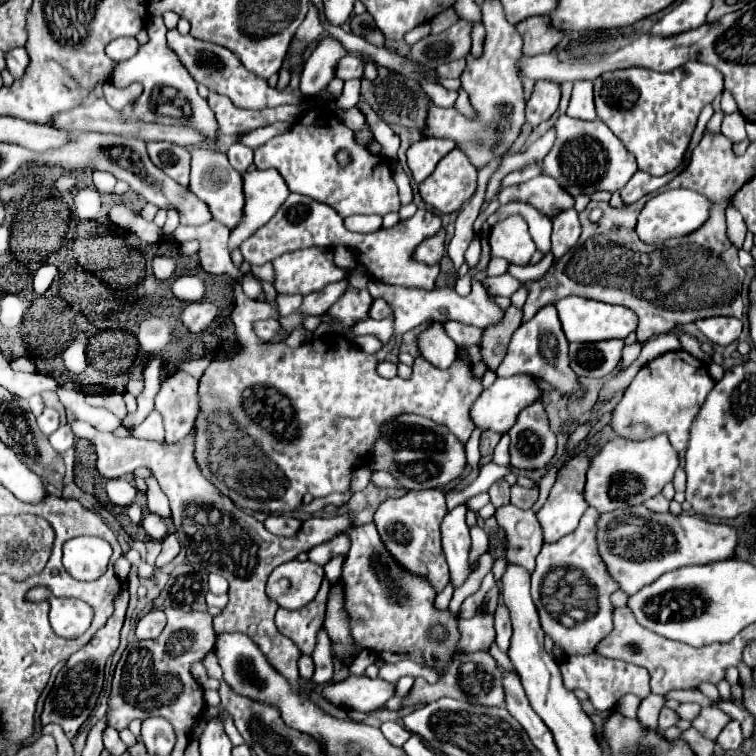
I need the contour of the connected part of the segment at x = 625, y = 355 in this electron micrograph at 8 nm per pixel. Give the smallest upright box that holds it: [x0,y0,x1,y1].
[621,341,642,369]

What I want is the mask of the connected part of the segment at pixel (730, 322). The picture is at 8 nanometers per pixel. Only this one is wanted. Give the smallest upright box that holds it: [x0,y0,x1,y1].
[695,316,743,346]

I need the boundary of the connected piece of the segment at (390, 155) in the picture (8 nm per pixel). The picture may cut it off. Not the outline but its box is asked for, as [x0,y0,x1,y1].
[359,98,399,162]

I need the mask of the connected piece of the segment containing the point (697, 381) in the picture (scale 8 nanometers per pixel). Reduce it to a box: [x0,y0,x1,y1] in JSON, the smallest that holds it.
[611,350,715,452]

